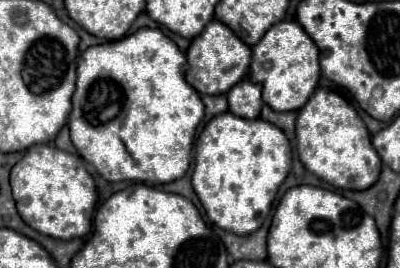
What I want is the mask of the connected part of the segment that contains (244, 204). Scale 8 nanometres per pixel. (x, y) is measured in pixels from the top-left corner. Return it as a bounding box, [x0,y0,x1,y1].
[193,112,291,236]

